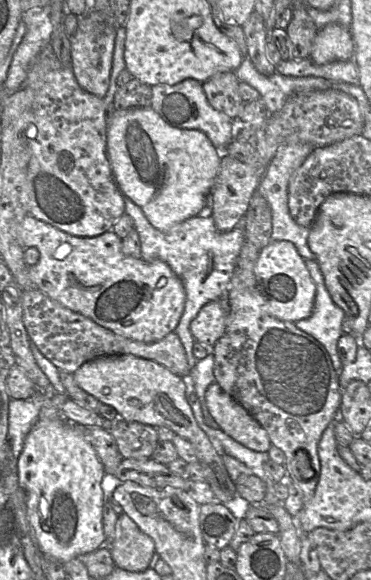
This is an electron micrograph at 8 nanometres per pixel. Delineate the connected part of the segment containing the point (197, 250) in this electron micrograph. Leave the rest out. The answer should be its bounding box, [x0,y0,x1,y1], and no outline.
[124,196,246,429]

